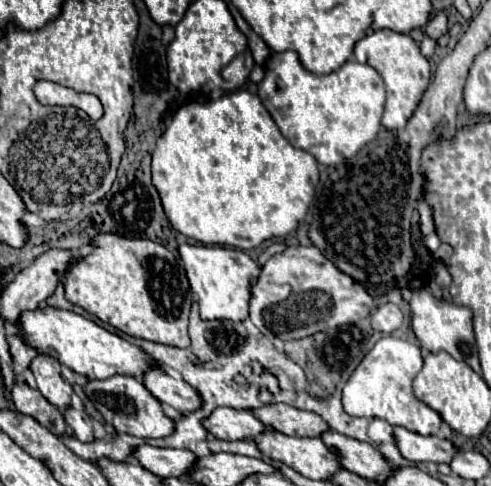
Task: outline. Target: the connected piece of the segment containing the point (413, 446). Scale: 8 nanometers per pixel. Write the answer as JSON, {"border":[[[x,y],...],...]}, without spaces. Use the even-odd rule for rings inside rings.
{"border":[[[394,427],[394,437],[398,443],[400,453],[414,463],[450,463],[452,457],[458,453],[458,447],[450,439],[440,439],[436,435],[420,435],[412,433],[404,427]]]}

